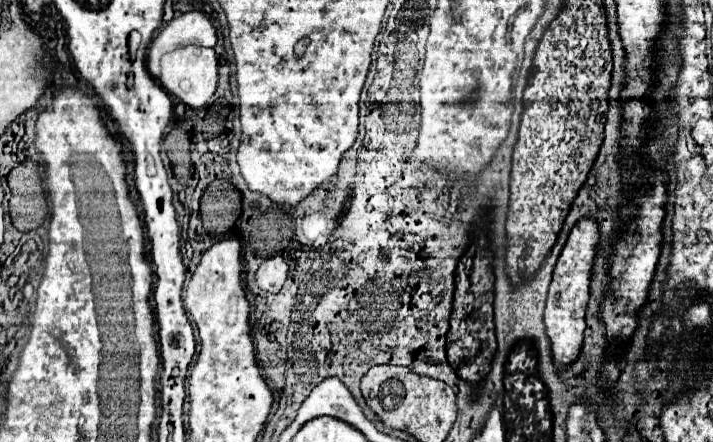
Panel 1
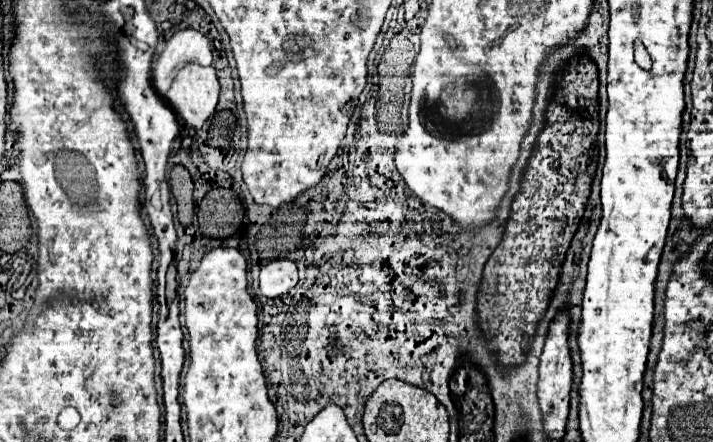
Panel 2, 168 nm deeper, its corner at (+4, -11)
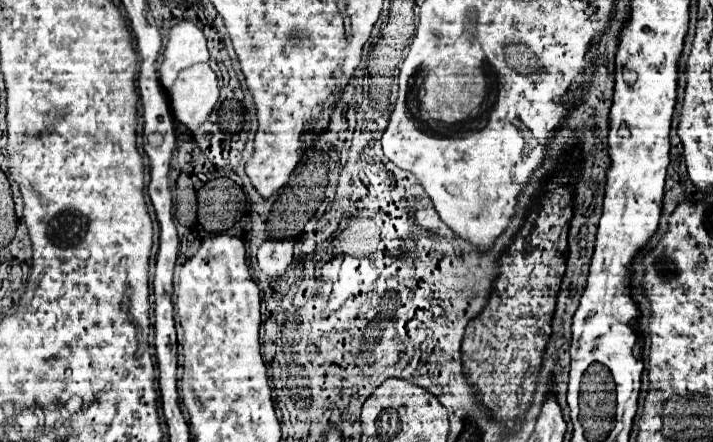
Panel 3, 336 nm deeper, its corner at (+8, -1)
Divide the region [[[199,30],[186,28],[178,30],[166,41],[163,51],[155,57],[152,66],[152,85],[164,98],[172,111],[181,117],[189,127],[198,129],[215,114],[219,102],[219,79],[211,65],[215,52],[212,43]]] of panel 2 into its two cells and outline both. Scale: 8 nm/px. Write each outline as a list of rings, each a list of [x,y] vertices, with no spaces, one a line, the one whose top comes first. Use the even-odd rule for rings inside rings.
[[[178,30],[166,41],[163,51],[155,57],[152,66],[152,85],[160,96],[168,94],[177,73],[188,64],[211,66],[215,52],[212,43],[199,30]]]
[[[188,64],[177,73],[164,101],[189,127],[198,129],[215,114],[219,102],[219,79],[212,66]]]

